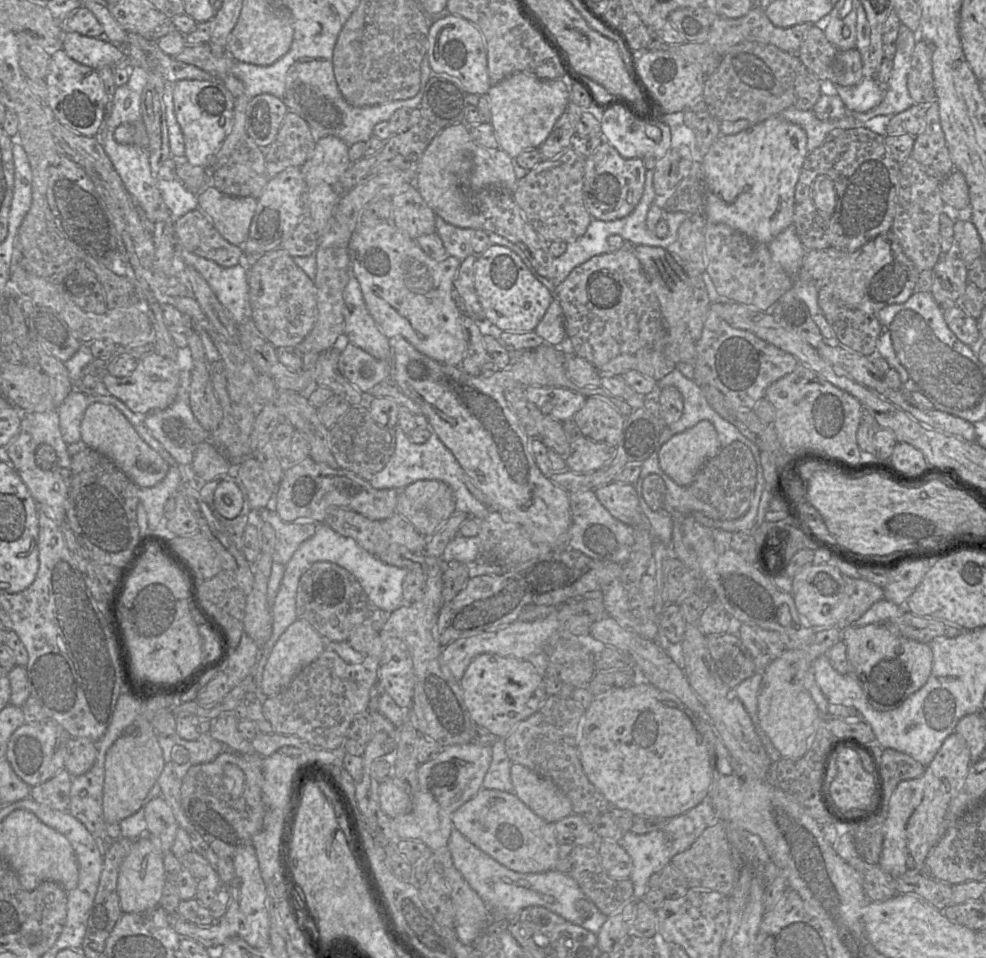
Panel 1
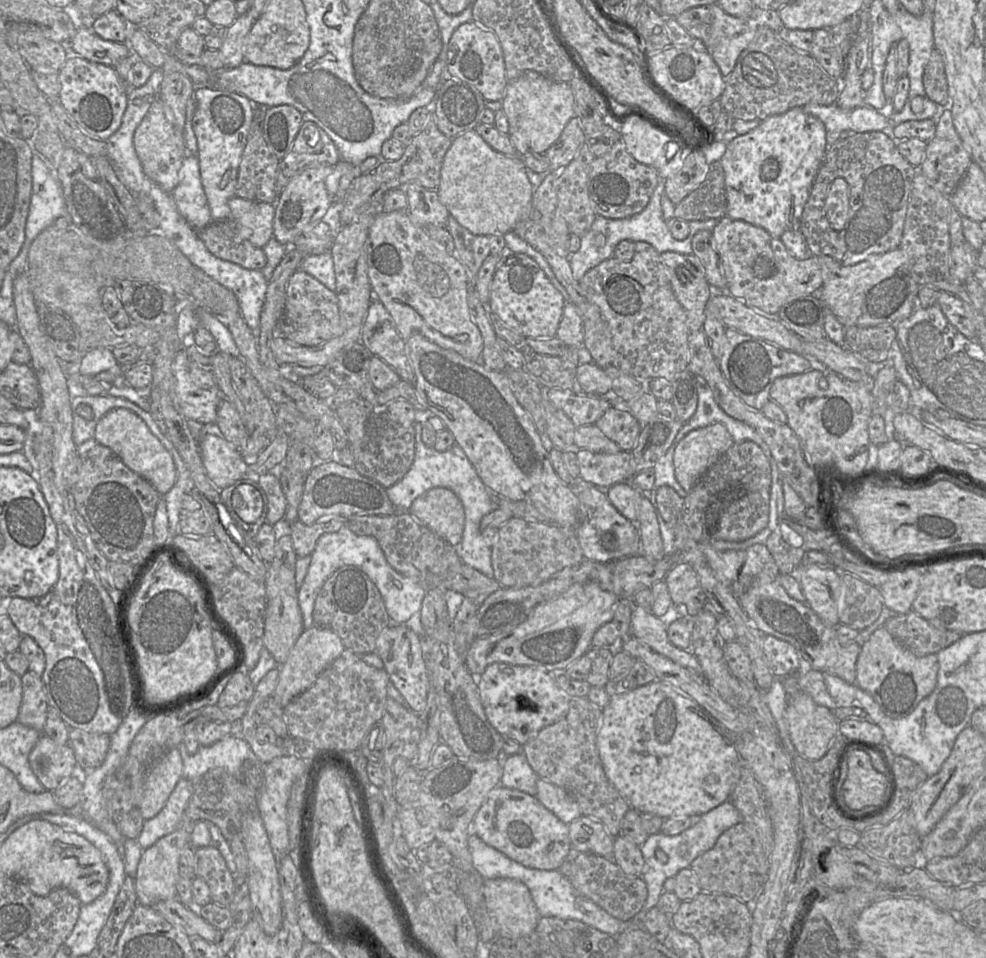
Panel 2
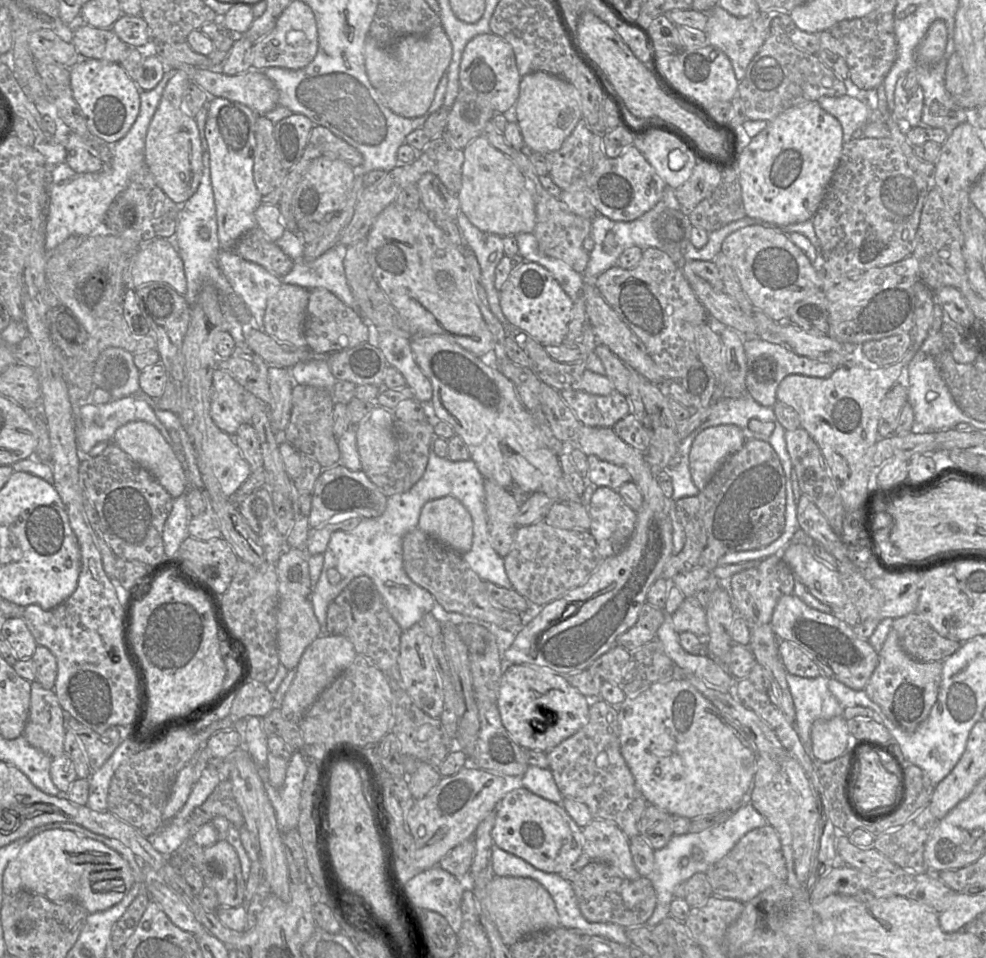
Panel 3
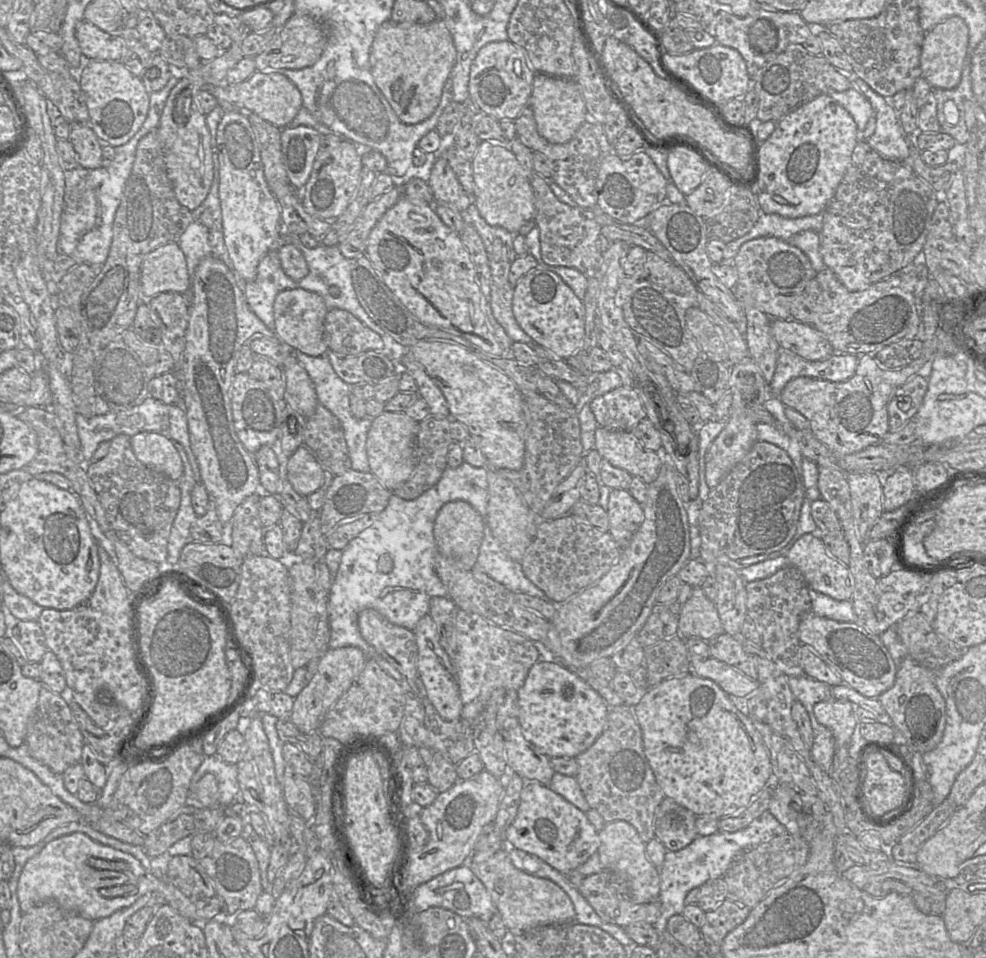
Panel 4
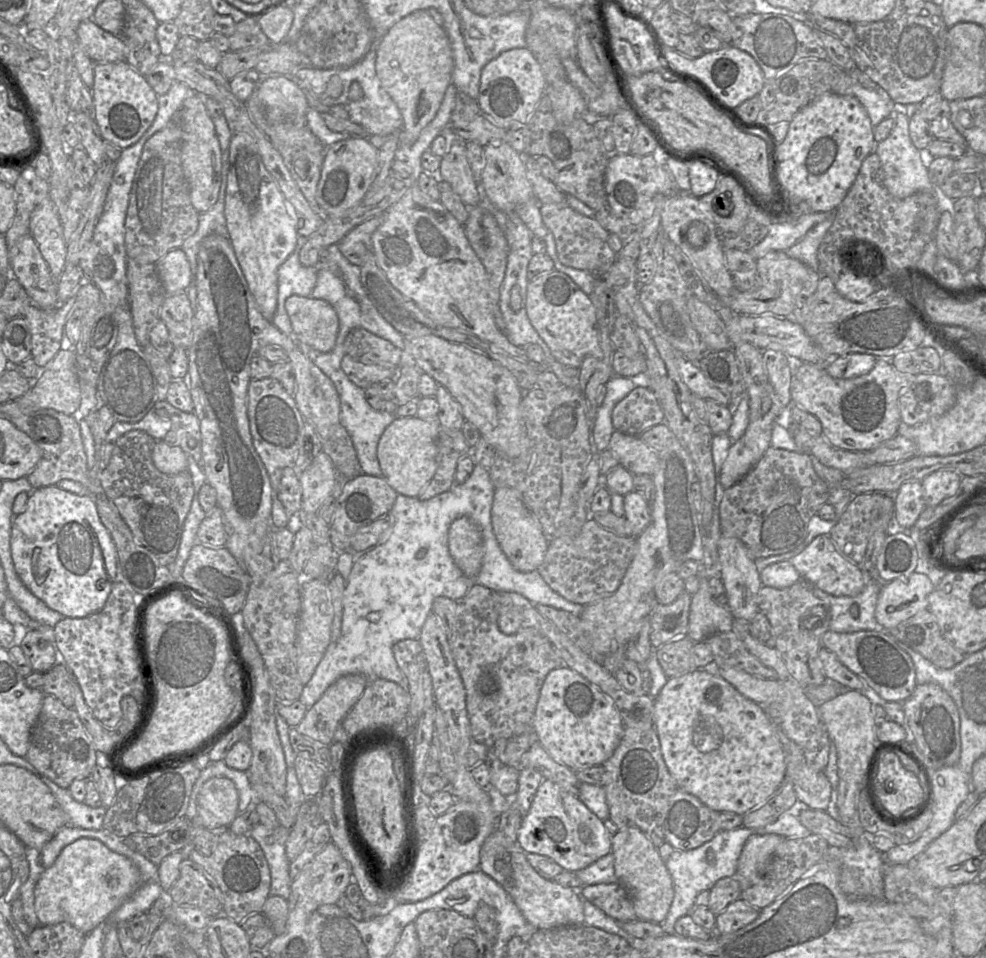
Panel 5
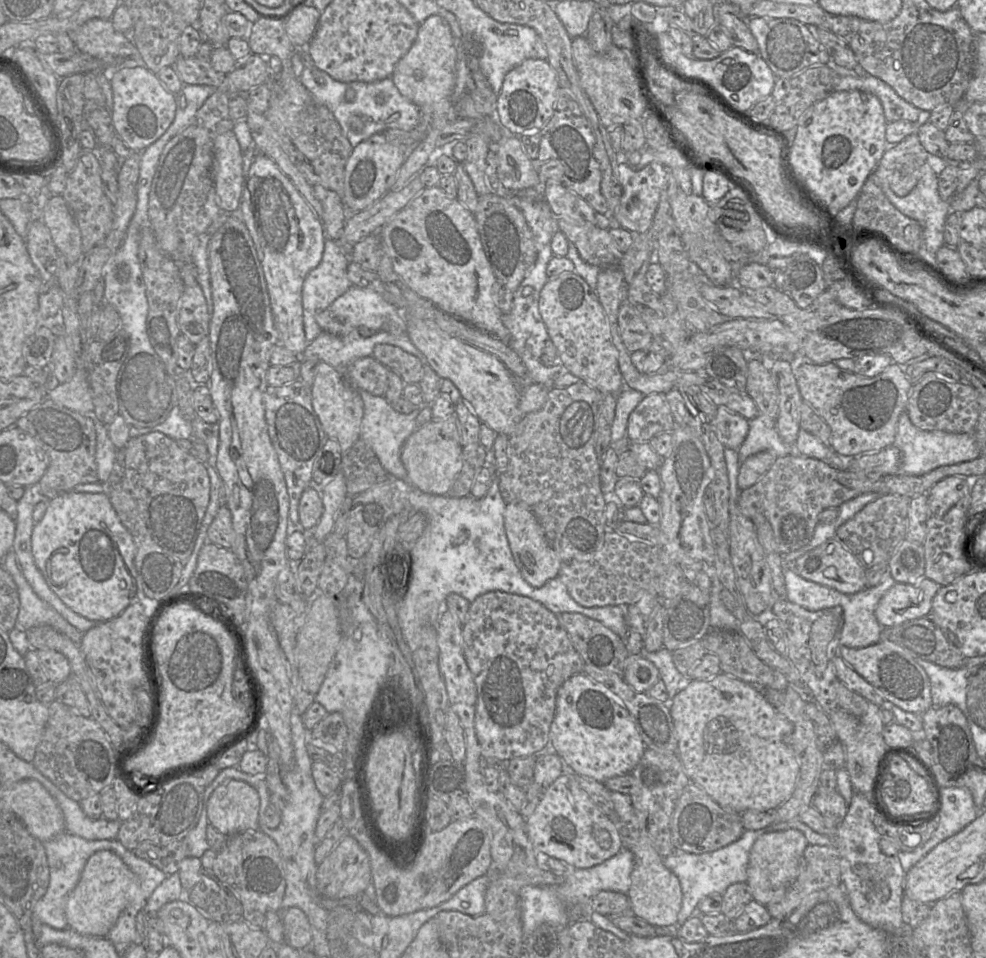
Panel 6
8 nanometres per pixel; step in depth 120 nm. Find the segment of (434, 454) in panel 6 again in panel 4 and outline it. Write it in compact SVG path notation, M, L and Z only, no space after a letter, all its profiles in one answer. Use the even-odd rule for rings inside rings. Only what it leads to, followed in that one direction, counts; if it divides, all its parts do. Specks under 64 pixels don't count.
M383 411L375 417L369 429L366 451L371 473L388 490L392 491L405 483L416 465L415 439L419 422L404 412Z

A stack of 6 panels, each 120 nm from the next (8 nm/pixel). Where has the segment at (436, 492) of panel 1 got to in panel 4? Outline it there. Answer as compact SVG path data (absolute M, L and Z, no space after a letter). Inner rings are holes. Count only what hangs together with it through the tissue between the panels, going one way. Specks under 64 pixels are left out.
M464 501L446 503L433 530L439 552L464 569L476 567L483 531L484 520Z

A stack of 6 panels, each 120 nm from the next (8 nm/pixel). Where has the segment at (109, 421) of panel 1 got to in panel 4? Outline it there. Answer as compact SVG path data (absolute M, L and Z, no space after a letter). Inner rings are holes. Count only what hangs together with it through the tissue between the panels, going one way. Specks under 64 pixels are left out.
M141 432L131 436L130 442L135 456L146 467L173 481L180 480L183 463L170 438L155 432Z

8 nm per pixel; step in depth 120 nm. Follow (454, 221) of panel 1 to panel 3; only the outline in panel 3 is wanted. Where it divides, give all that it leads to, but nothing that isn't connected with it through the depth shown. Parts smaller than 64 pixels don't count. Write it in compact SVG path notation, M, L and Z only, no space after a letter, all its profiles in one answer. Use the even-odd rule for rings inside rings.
M481 135L463 153L462 185L456 194L460 212L482 232L501 237L532 233L536 223L535 202L516 164Z

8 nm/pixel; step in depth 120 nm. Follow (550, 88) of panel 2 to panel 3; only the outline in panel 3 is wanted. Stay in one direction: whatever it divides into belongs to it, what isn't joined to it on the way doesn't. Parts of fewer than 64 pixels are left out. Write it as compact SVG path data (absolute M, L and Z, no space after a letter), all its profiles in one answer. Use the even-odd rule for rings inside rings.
M542 71L522 77L514 112L527 151L541 154L559 150L583 117L576 87L566 79Z

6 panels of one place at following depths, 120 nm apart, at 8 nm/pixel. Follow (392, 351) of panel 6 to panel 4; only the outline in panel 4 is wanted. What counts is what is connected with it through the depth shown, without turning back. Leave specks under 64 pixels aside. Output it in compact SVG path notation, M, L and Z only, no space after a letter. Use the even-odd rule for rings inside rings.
M329 309L323 330L328 352L358 355L368 350L382 351L384 342L373 330L346 310Z

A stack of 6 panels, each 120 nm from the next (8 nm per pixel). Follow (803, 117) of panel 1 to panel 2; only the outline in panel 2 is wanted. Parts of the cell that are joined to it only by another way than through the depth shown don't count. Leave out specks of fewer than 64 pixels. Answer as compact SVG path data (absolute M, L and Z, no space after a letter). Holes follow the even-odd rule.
M809 103L802 109L823 122L828 146L837 142L844 130L882 131L888 124L888 118L870 106L842 109L836 103L828 106Z

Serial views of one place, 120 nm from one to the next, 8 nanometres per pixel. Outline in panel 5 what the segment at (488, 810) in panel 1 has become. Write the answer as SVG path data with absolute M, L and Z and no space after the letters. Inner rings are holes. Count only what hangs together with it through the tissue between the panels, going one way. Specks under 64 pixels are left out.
M548 779L539 785L517 834L517 843L525 852L547 856L571 872L583 869L611 853L611 839L612 835L603 821L576 795Z

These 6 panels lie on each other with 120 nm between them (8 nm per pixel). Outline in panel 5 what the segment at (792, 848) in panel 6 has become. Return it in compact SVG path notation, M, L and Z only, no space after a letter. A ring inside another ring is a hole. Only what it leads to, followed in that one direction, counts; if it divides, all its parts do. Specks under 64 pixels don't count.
M775 834L753 835L745 843L734 878L745 890L764 873L777 847L786 839Z

